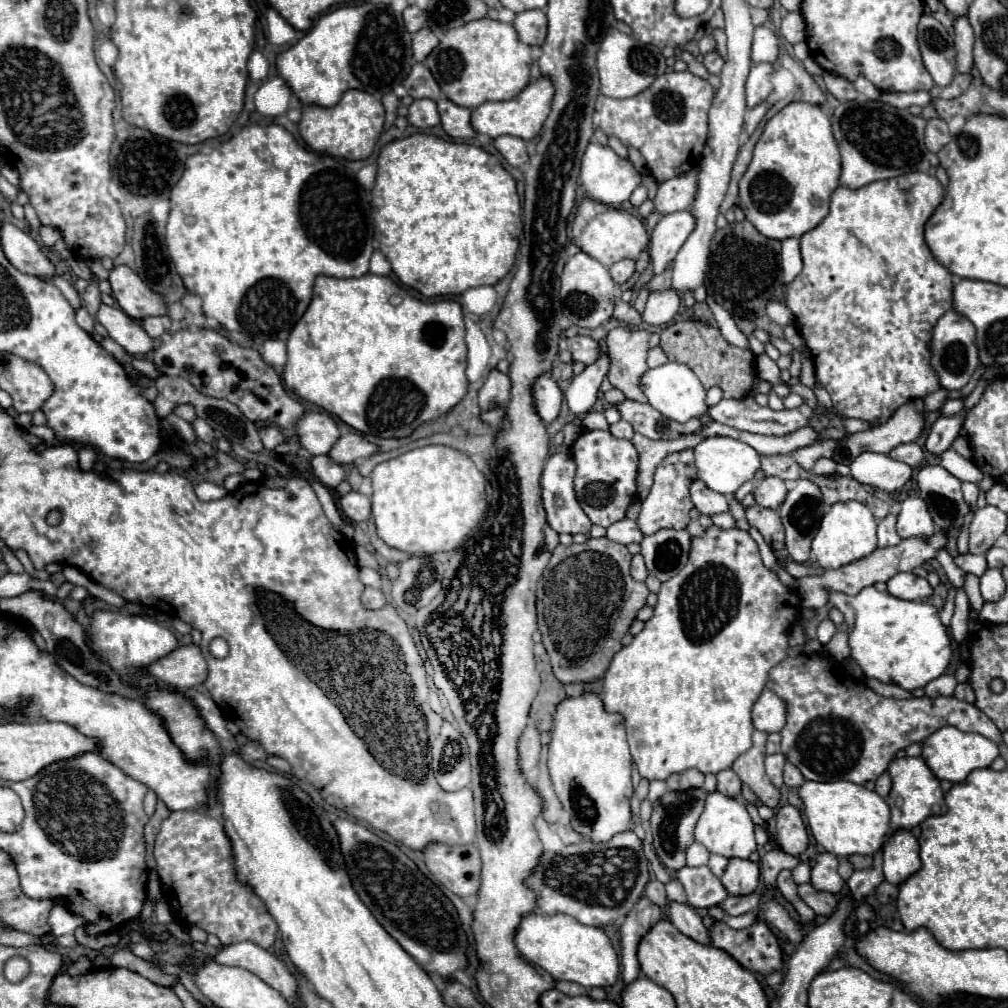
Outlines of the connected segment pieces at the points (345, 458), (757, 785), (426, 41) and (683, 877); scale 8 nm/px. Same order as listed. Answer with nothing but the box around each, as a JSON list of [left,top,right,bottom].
[[328,433,378,465],[732,731,780,807],[412,27,438,61],[674,867,728,909]]

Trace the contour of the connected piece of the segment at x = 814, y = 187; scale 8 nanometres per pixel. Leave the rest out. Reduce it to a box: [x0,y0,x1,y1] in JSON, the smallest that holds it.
[738,103,840,239]

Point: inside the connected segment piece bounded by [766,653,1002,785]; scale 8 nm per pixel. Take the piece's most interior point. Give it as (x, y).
(835, 729)

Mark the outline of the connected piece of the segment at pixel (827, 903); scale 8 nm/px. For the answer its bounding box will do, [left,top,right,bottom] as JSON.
[798,883,836,915]

